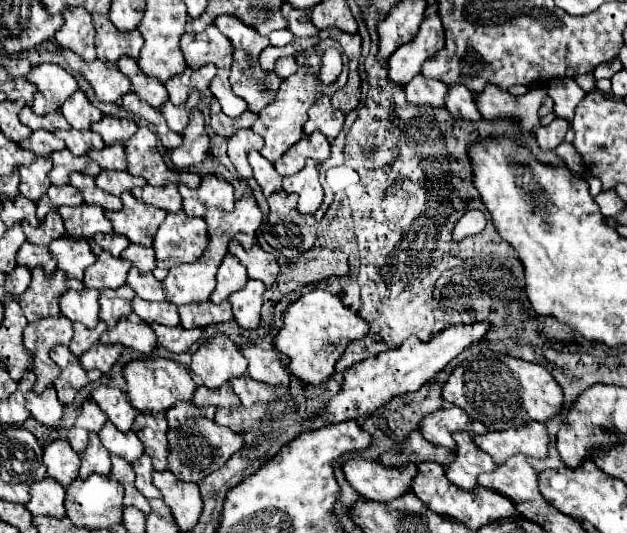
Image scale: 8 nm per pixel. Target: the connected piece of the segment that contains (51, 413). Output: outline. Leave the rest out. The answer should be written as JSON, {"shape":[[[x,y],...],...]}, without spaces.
{"shape":[[[48,387],[42,395],[36,395],[34,391],[30,391],[28,395],[26,395],[26,407],[28,407],[28,411],[32,413],[32,417],[38,421],[38,423],[42,423],[42,425],[48,425],[48,427],[52,427],[52,425],[56,425],[60,419],[62,419],[62,415],[64,415],[64,407],[62,407],[62,403],[58,401],[58,397],[56,397],[56,389],[54,387]]]}

